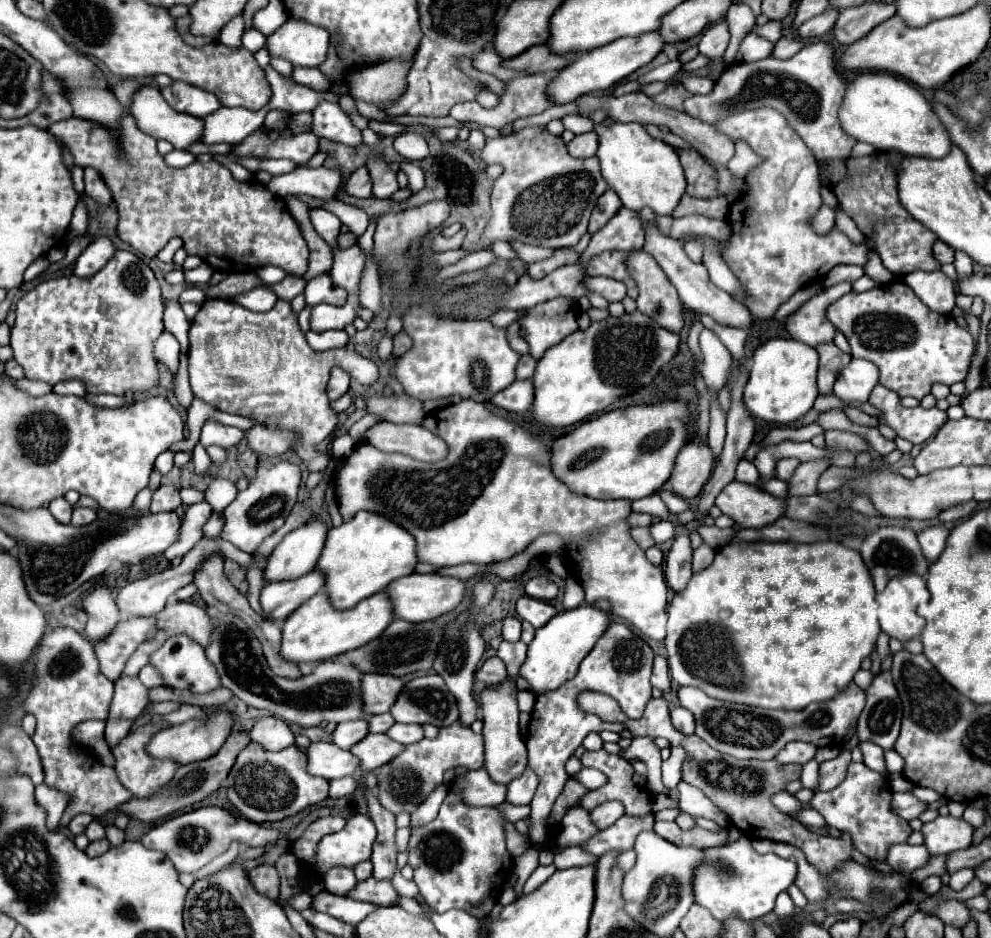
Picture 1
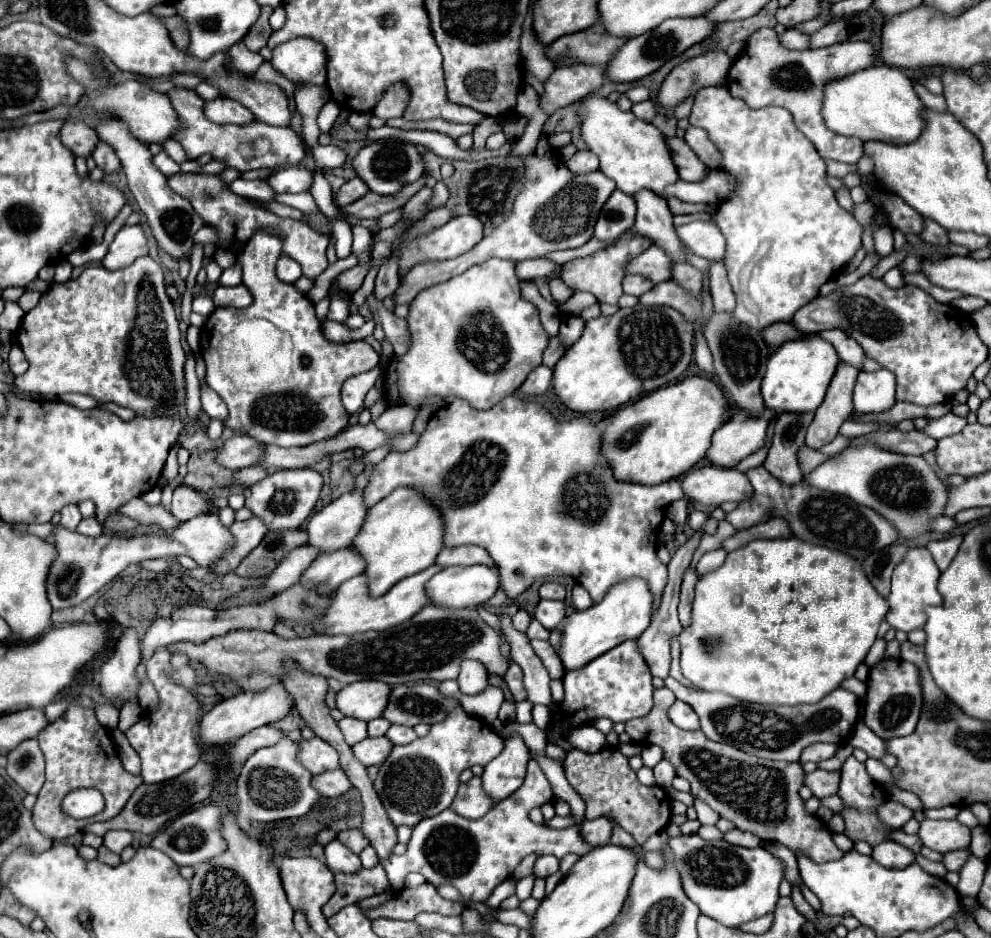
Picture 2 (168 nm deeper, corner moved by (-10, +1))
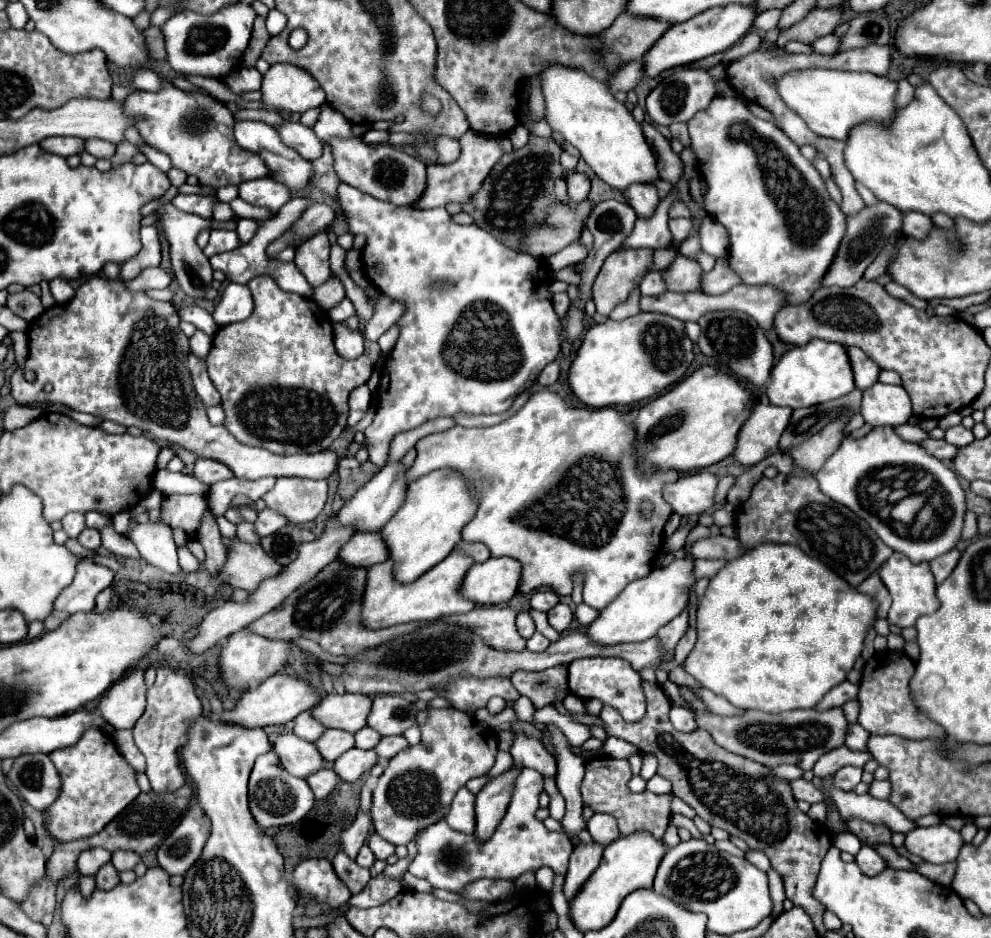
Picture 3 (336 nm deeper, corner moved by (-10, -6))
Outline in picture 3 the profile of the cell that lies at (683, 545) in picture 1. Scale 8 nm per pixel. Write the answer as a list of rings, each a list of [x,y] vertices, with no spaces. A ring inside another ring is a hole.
[[[690,628],[688,630],[688,636],[684,636],[684,640],[680,640],[680,644],[676,646],[676,664],[680,664],[680,666],[684,664],[684,660],[692,652],[694,644],[696,644],[696,630]]]

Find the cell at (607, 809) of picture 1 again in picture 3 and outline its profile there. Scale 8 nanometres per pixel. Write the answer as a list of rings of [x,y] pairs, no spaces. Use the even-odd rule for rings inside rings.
[[[580,844],[574,848],[570,856],[570,866],[566,872],[566,882],[564,882],[564,896],[568,902],[580,892],[584,882],[598,868],[600,860],[602,860],[600,844]]]

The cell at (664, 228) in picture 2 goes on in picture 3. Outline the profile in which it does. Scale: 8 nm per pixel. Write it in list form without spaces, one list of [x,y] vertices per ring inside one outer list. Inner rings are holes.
[[[632,184],[622,190],[622,196],[638,216],[652,216],[652,210],[656,210],[656,204],[660,202],[654,184]]]

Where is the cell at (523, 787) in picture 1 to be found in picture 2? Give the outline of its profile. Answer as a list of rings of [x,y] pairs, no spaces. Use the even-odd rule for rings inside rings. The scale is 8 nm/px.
[[[532,759],[528,763],[528,773],[522,787],[516,789],[504,801],[500,801],[500,805],[490,809],[484,817],[470,821],[466,817],[456,815],[452,809],[446,809],[436,817],[420,821],[420,825],[416,825],[412,831],[408,851],[404,855],[392,855],[388,861],[380,861],[388,873],[392,889],[404,889],[408,873],[416,871],[422,873],[426,881],[434,887],[456,887],[464,903],[486,903],[496,885],[506,881],[526,855],[556,855],[558,859],[562,859],[568,853],[590,853],[594,847],[586,843],[578,825],[566,829],[548,829],[530,821],[530,809],[540,807],[552,799],[550,783],[544,777],[540,765]]]

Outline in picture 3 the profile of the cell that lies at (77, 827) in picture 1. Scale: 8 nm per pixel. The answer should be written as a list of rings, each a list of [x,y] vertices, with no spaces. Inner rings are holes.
[[[90,848],[78,858],[78,872],[84,876],[94,876],[104,864],[108,864],[112,854],[104,848]]]

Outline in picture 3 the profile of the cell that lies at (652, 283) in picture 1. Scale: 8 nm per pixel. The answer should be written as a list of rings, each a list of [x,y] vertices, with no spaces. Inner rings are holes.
[[[722,256],[722,258],[716,260],[716,266],[708,274],[704,274],[702,290],[706,294],[724,294],[730,288],[738,286],[740,282],[742,282],[740,276],[730,268],[728,256]]]

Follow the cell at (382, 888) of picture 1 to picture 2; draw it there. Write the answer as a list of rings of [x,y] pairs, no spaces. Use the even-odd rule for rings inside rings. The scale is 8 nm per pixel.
[[[376,865],[374,869],[362,869],[360,873],[356,873],[356,877],[334,873],[334,879],[336,891],[322,907],[322,913],[326,917],[336,915],[342,907],[354,905],[372,895],[380,895],[388,889],[388,877],[382,865]]]

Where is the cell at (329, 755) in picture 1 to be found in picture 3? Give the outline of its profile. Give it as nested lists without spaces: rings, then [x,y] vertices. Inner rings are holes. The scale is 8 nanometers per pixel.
[[[280,734],[272,742],[272,750],[276,752],[284,770],[298,778],[306,778],[312,772],[326,766],[324,758],[316,752],[316,746],[298,738],[296,734]]]

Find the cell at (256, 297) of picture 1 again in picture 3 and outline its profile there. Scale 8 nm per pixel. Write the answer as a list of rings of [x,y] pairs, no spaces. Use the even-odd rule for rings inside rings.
[[[230,282],[224,286],[220,294],[220,300],[214,310],[214,320],[222,328],[234,322],[242,322],[252,314],[252,310],[254,310],[254,298],[250,288],[244,284]]]

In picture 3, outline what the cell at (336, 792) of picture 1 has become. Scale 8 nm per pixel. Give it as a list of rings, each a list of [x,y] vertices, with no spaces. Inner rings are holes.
[[[326,766],[326,768],[306,776],[306,782],[312,788],[314,796],[320,800],[320,798],[326,798],[334,790],[334,786],[340,782],[340,778],[336,776],[334,770],[330,770],[330,766]]]

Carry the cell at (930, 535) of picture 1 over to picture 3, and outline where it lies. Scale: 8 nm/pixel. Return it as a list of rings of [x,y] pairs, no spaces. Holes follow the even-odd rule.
[[[952,550],[952,552],[948,552],[948,554],[944,554],[944,556],[940,556],[940,558],[930,562],[930,568],[932,568],[932,574],[936,578],[936,584],[944,582],[948,578],[948,574],[952,574],[952,570],[956,568],[960,556],[962,556],[960,550]]]

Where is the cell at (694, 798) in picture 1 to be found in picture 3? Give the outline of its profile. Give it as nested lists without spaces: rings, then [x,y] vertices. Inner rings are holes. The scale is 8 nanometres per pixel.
[[[656,774],[648,780],[648,790],[654,794],[668,794],[668,792],[672,792],[672,784],[666,778],[662,778],[660,774]]]

